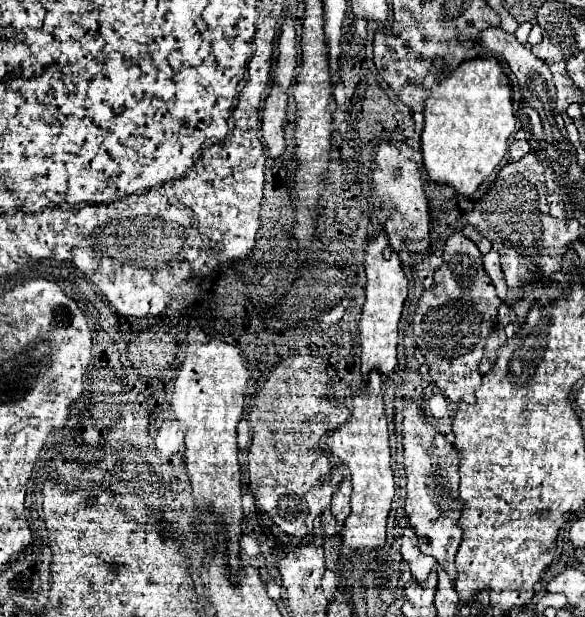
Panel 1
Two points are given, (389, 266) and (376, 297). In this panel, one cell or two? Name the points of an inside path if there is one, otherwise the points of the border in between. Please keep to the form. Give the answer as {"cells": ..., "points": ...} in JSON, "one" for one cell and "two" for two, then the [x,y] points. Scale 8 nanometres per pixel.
{"cells":"one","points":[[387,284]]}

